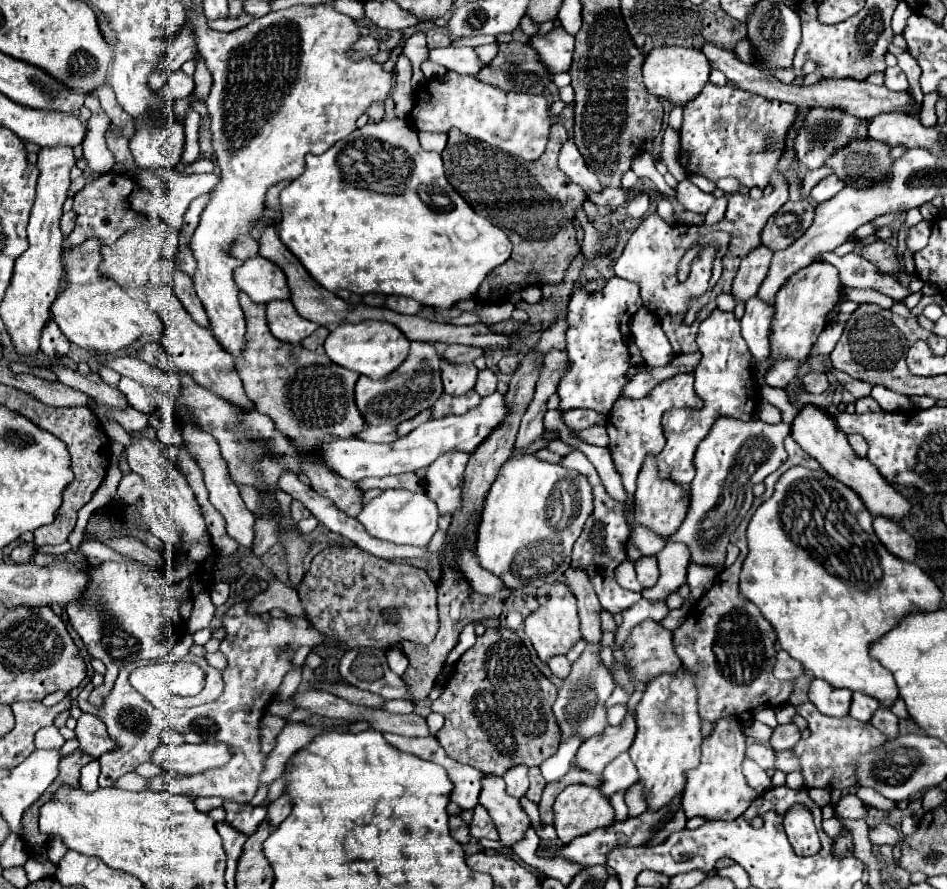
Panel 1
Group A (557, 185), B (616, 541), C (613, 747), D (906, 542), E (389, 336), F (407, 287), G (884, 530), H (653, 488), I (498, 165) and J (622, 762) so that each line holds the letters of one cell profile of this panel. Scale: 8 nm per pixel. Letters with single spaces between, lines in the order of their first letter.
A I
B
C
D G
E
F
H
J

